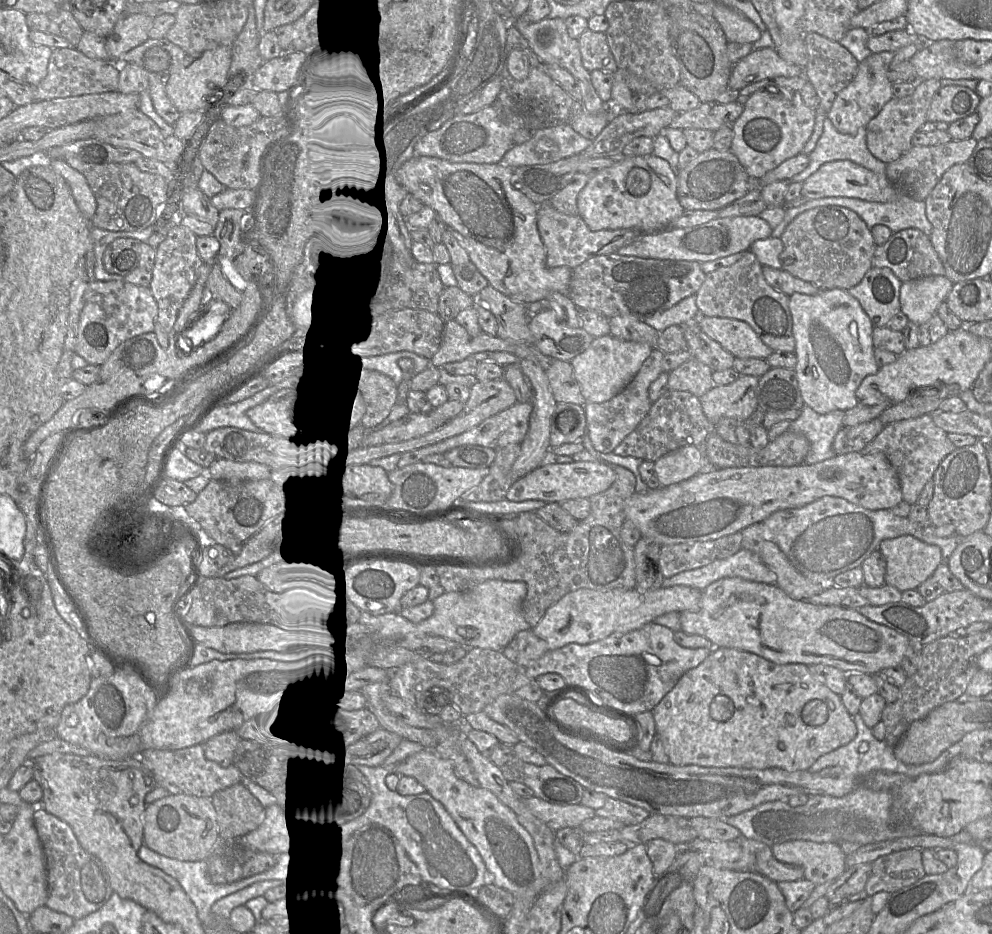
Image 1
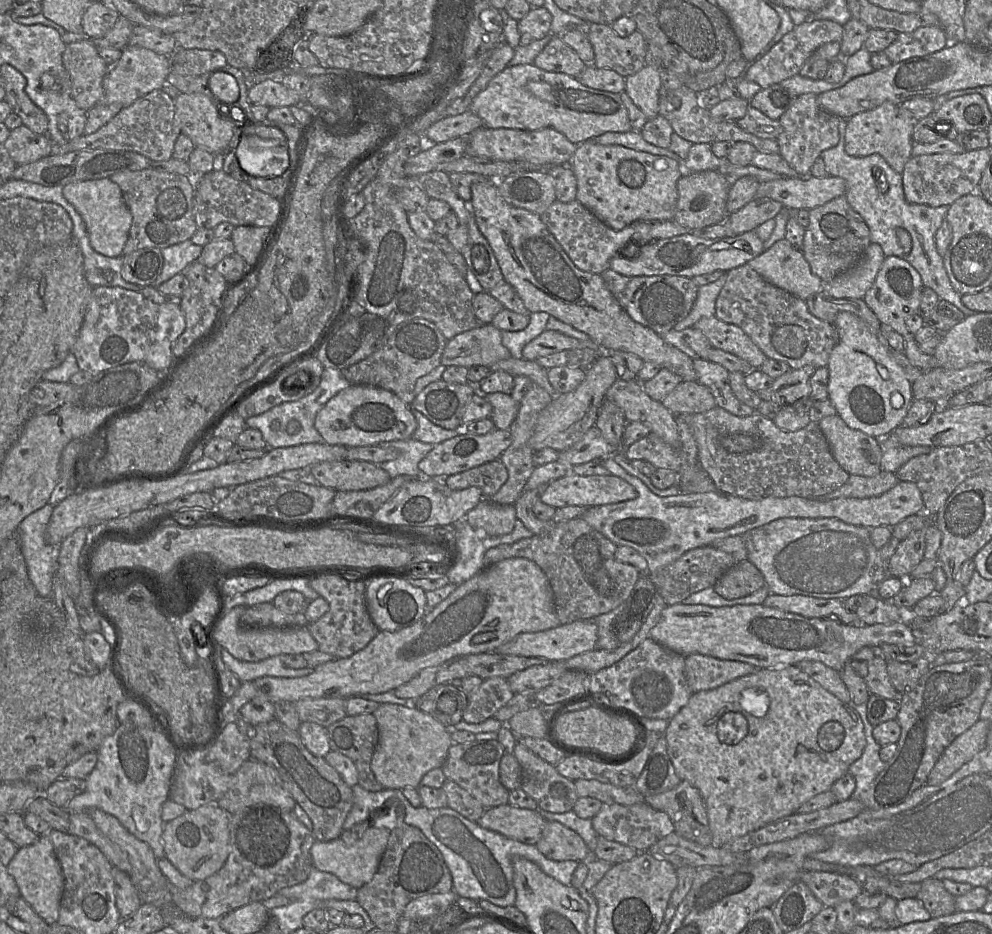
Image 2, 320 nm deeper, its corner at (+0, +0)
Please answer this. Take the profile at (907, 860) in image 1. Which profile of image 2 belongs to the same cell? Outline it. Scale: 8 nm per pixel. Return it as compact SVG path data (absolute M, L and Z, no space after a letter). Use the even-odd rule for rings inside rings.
M934 877L921 882L921 889L916 899L922 902L932 918L939 918L957 912L955 897L945 890L941 880Z

